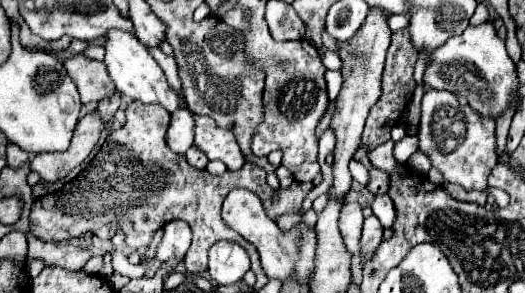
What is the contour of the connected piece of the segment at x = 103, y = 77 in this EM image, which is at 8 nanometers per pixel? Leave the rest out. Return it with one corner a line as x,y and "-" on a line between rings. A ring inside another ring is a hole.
84,53
68,57
62,61
68,75
74,79
82,103
100,101
114,93
114,83
110,81
108,69
102,61
90,59

